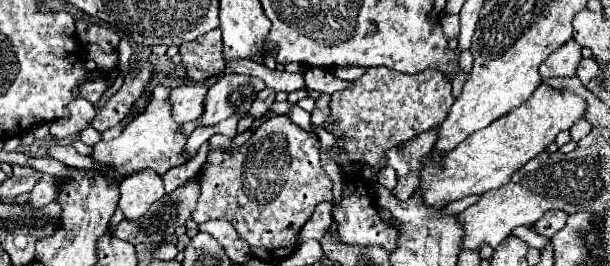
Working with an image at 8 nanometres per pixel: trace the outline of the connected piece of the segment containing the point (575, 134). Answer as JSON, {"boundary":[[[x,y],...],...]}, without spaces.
{"boundary":[[[582,118],[580,122],[574,122],[574,126],[570,128],[570,134],[572,134],[572,140],[576,140],[576,142],[578,142],[580,138],[584,138],[584,136],[586,136],[586,134],[590,132],[590,128],[592,128],[592,126],[590,126],[590,124],[588,124],[588,122],[584,120],[584,118]]]}

